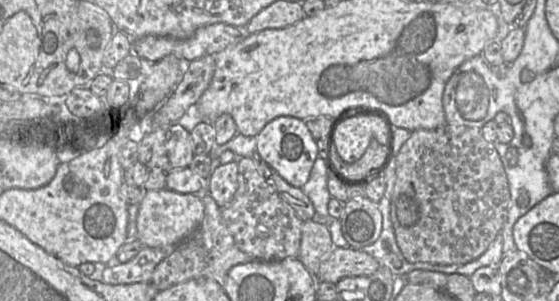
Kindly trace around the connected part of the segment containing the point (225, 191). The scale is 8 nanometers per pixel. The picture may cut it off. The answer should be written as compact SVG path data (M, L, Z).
M234 154L234 160L219 165L214 171L212 171L208 177L208 194L215 200L219 208L223 208L228 205L238 188L237 174L238 174L238 159Z

